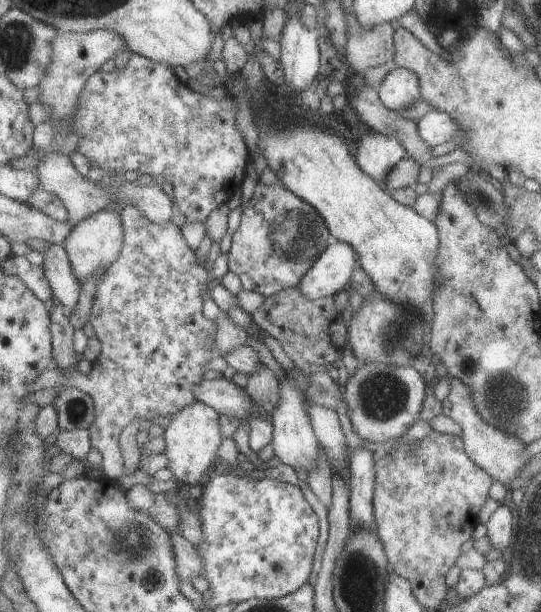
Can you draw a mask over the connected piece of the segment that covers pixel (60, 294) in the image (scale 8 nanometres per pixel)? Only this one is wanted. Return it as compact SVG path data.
M49 244L43 252L43 270L53 293L53 300L73 309L80 300L81 280L76 276L64 244Z

